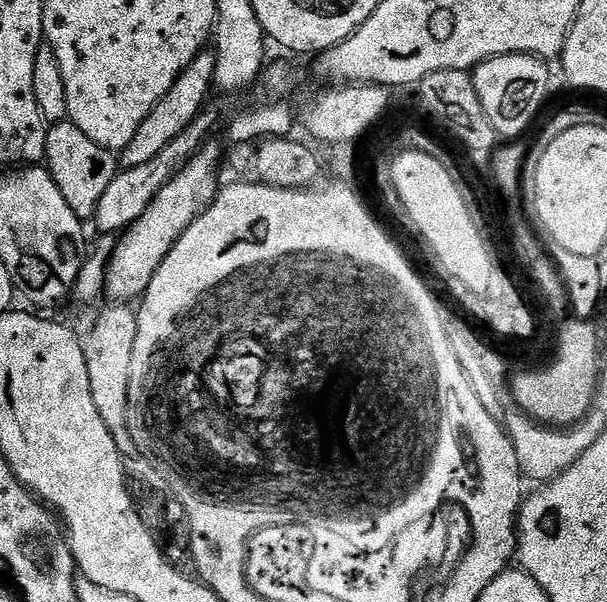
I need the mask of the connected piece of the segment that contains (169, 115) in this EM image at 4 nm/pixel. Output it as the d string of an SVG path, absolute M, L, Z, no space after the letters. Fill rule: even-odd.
M206 48L195 56L195 60L191 60L189 67L177 77L175 84L171 84L167 96L163 96L163 100L155 104L155 108L146 116L143 124L139 124L139 132L131 136L131 144L119 151L119 162L124 169L139 168L139 164L155 160L155 156L159 156L159 152L163 152L163 148L167 148L167 144L171 144L175 136L179 136L179 132L187 129L197 119L198 114L206 109L205 101L209 98L209 90L214 89L213 73L216 59L216 53Z

